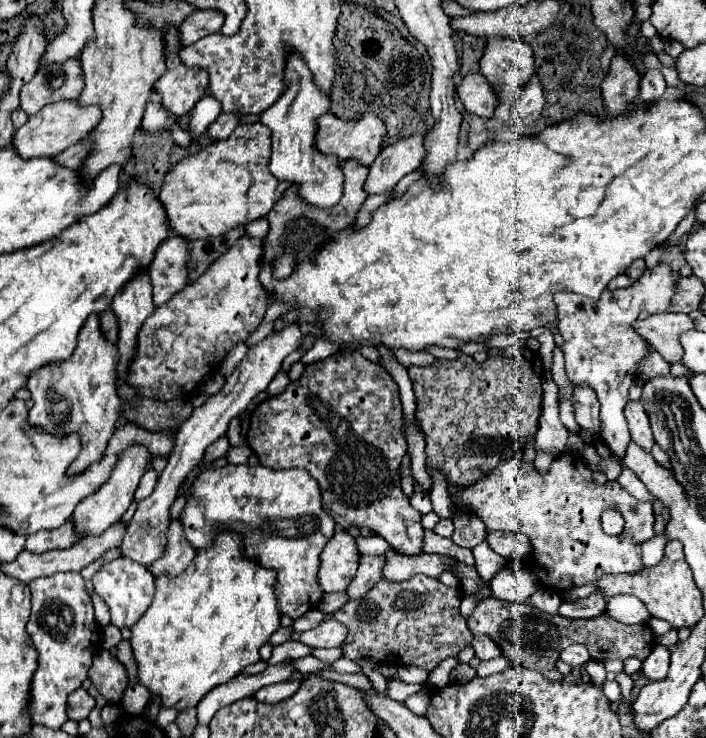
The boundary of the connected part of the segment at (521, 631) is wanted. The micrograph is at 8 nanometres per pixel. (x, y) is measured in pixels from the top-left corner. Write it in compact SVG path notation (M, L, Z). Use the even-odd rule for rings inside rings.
M492 596L474 608L472 616L468 618L468 628L472 634L488 634L512 664L536 670L554 682L558 680L558 674L554 674L558 652L570 644L584 644L596 662L614 658L626 660L630 656L646 660L650 652L650 632L646 624L628 626L612 620L606 614L600 614L600 618L590 618L588 622L572 622L568 618L560 618L558 614L544 614L530 604L510 604Z

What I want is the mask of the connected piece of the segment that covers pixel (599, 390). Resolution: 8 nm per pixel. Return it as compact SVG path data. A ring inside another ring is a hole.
M658 264L646 270L632 288L604 290L596 302L572 292L558 292L554 296L558 310L558 332L564 338L566 376L572 384L588 384L600 402L600 440L608 446L610 454L620 462L626 456L630 434L624 418L624 406L628 402L628 388L636 378L636 364L646 356L644 340L632 330L632 322L640 310L650 314L668 312L670 298L674 294L676 276L666 264Z

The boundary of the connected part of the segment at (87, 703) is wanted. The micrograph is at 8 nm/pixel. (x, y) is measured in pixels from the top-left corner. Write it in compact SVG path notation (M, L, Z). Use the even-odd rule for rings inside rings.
M84 688L72 692L68 696L68 720L80 722L80 720L88 718L88 714L94 706L96 706L96 700Z

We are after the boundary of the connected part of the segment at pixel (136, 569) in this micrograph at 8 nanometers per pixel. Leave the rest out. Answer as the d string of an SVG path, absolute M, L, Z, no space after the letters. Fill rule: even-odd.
M120 556L108 564L102 566L100 572L92 576L94 592L108 604L112 614L112 624L118 628L130 628L134 626L140 616L148 610L154 598L154 578L148 574L146 566L140 566L136 562L128 562L128 558Z

